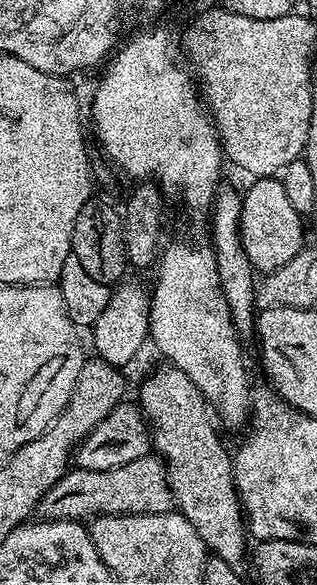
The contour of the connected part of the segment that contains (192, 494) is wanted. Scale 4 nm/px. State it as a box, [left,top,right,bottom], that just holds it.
[139,366,247,565]

